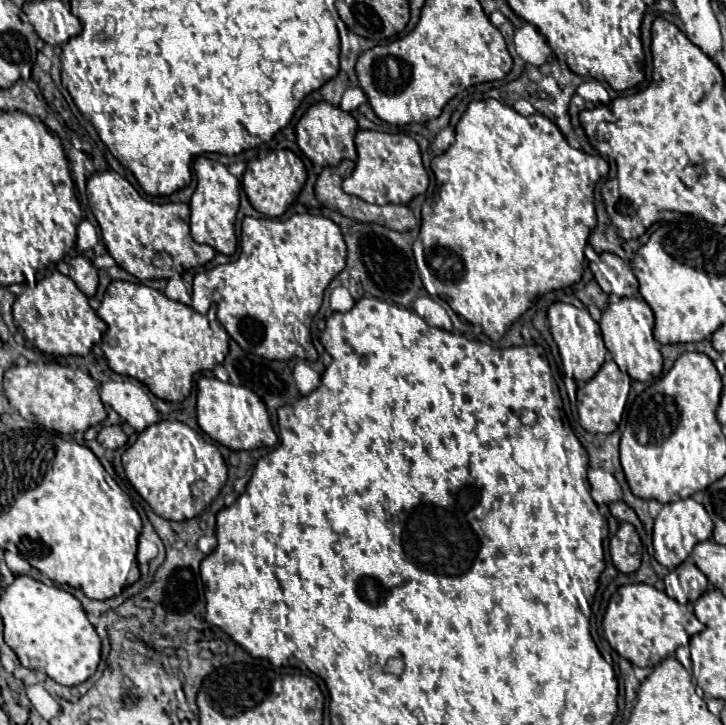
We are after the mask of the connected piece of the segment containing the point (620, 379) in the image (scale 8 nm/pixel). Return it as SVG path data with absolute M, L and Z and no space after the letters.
M612 359L600 367L600 371L578 393L578 417L580 425L590 433L614 433L626 406L632 379L618 369Z

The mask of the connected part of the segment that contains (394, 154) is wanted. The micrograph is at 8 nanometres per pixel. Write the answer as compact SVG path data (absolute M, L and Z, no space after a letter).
M358 131L356 133L358 161L350 177L344 179L344 191L360 197L366 203L388 205L388 203L410 203L416 195L428 189L428 173L422 165L418 143L404 133L380 133L380 131Z

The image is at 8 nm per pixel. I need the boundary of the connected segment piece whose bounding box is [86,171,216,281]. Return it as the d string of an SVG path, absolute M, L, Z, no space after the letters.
M104 171L104 173L94 173L88 183L86 183L86 195L88 195L88 203L90 209L100 225L102 231L102 239L104 245L108 249L108 253L116 259L116 263L126 269L130 275L138 277L140 281L146 279L170 279L176 275L182 275L188 269L196 269L202 267L206 263L210 263L216 255L216 251L210 245L200 245L192 239L190 235L190 207L187 203L154 203L146 201L140 197L140 193L116 171Z

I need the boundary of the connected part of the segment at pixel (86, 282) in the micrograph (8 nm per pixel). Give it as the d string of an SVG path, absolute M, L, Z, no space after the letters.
M82 255L70 257L68 267L70 267L70 277L78 285L78 289L84 295L92 297L96 293L96 287L98 287L98 269Z

